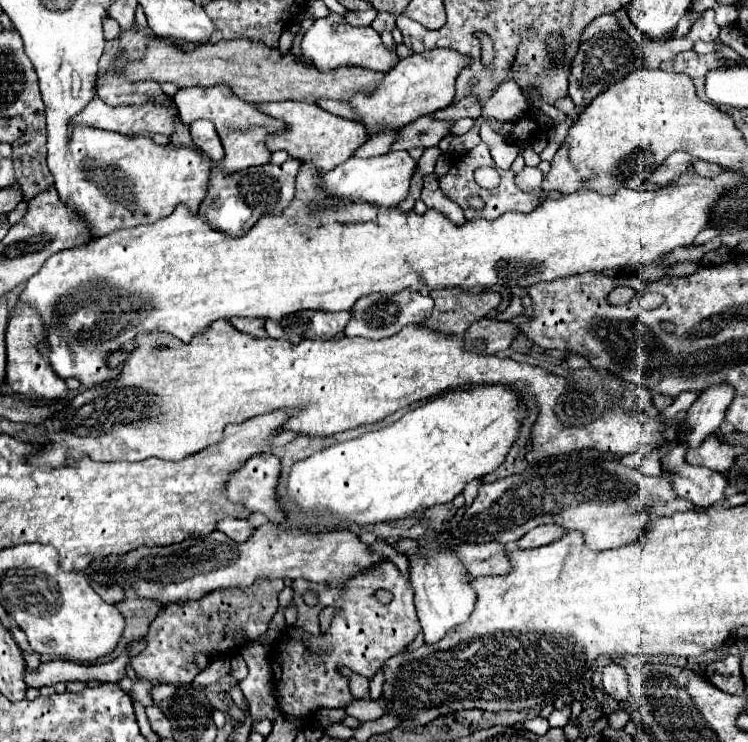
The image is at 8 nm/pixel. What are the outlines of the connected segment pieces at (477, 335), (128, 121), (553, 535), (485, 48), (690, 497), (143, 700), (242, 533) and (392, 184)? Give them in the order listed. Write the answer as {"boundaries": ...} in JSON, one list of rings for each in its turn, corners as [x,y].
{"boundaries":[[[[483,319],[483,321],[475,321],[465,331],[463,341],[465,341],[465,349],[471,349],[475,345],[475,341],[483,341],[485,343],[483,353],[493,355],[493,353],[507,349],[517,333],[519,333],[517,325],[493,321],[493,319]]],[[[95,97],[85,109],[83,113],[79,113],[77,117],[73,117],[73,123],[79,123],[83,121],[85,125],[91,125],[91,127],[97,127],[97,129],[105,129],[105,131],[117,131],[121,135],[129,135],[129,137],[135,137],[135,135],[153,135],[153,133],[163,133],[163,135],[171,135],[175,125],[175,117],[177,117],[177,109],[173,105],[157,105],[155,99],[149,99],[145,101],[143,105],[135,105],[135,107],[129,107],[129,105],[119,105],[119,107],[111,107],[107,103],[103,103],[99,97]]],[[[539,525],[535,529],[531,529],[529,533],[525,533],[519,541],[517,541],[517,547],[519,549],[535,549],[535,547],[541,547],[541,545],[549,545],[553,541],[557,541],[557,537],[565,535],[567,531],[561,529],[559,525]]],[[[481,31],[476,32],[476,36],[480,39],[481,42],[481,55],[482,55],[482,63],[490,67],[491,61],[493,61],[494,58],[494,49],[493,49],[493,43],[490,37]]],[[[675,445],[667,451],[661,459],[661,467],[669,473],[675,493],[697,507],[709,507],[721,503],[725,499],[727,479],[725,475],[705,469],[705,467],[691,467],[685,461],[685,447]]],[[[135,683],[135,687],[133,687],[133,697],[141,703],[141,705],[145,705],[145,707],[149,707],[149,705],[153,705],[153,701],[151,701],[151,697],[149,697],[149,689],[151,689],[151,685],[149,683]]],[[[223,519],[217,523],[217,529],[223,531],[227,537],[231,537],[233,541],[241,543],[241,541],[247,541],[251,535],[253,535],[253,529],[251,523],[247,519]]],[[[391,151],[391,153],[369,157],[369,159],[351,157],[349,161],[337,165],[333,171],[323,173],[321,181],[323,181],[323,189],[333,197],[347,199],[347,201],[363,199],[381,207],[389,207],[389,205],[399,205],[403,199],[407,199],[415,169],[417,169],[417,163],[415,159],[411,159],[407,151]]]]}

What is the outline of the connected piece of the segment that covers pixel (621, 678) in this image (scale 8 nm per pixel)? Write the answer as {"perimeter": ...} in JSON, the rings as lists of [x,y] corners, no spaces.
{"perimeter":[[[609,663],[603,669],[603,687],[605,691],[619,699],[619,701],[627,701],[629,699],[629,689],[627,689],[627,671],[617,665],[617,663]]]}

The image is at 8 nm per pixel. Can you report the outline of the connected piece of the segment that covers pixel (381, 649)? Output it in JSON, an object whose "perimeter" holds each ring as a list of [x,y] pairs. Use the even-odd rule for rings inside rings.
{"perimeter":[[[381,561],[377,565],[391,567],[359,573],[341,585],[313,585],[305,579],[293,581],[291,603],[297,607],[297,623],[289,627],[287,637],[281,643],[283,647],[279,647],[279,651],[269,661],[277,689],[277,703],[283,715],[305,721],[311,713],[323,707],[345,709],[351,705],[353,695],[349,691],[349,677],[343,677],[341,669],[347,667],[357,675],[373,679],[373,675],[381,671],[381,665],[385,665],[389,657],[401,653],[421,631],[409,579],[391,561]],[[305,589],[313,589],[319,595],[319,605],[305,605],[301,599]],[[379,589],[387,589],[393,595],[389,605],[383,605],[375,599],[375,591]],[[325,607],[335,607],[339,611],[335,613],[327,633],[319,631],[319,613]]]}

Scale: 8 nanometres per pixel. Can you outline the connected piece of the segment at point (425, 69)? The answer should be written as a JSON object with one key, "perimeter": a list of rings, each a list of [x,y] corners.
{"perimeter":[[[431,49],[425,53],[411,55],[401,59],[397,67],[393,67],[383,83],[371,93],[357,93],[347,103],[361,115],[361,123],[367,127],[371,135],[385,129],[401,129],[421,115],[431,115],[439,109],[449,107],[455,101],[455,79],[465,67],[471,67],[473,59],[463,53],[455,53],[453,49]]]}

